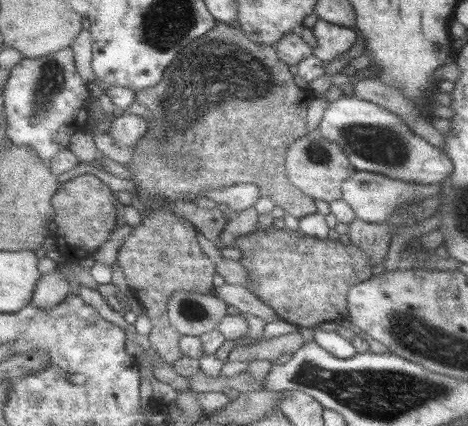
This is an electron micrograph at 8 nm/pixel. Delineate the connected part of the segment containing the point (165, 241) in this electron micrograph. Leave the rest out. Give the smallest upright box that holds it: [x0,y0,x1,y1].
[119,21,318,365]

